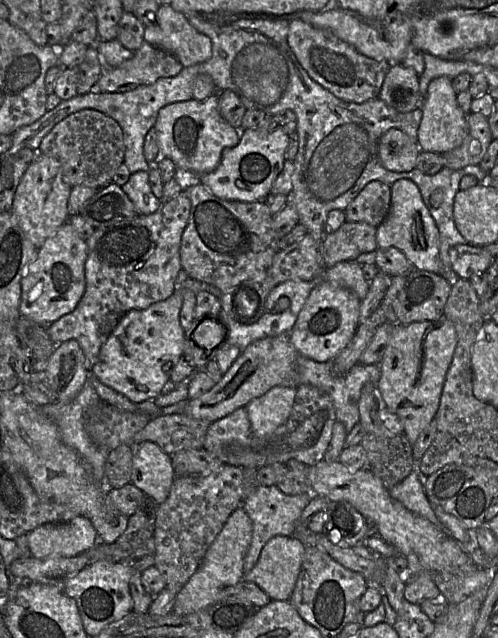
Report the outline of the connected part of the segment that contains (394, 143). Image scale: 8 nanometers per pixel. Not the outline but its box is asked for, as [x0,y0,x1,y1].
[378,128,421,172]

